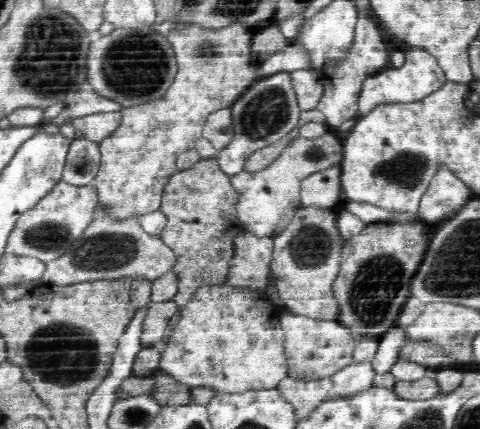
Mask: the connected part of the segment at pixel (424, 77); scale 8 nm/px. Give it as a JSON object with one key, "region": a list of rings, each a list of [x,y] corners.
{"region":[[[406,46],[405,63],[400,68],[386,69],[379,71],[375,75],[368,76],[363,82],[361,95],[358,103],[358,118],[370,114],[376,106],[388,102],[416,102],[426,98],[426,95],[432,94],[435,90],[440,90],[447,81],[445,72],[440,68],[437,60],[420,48],[411,48]]]}

